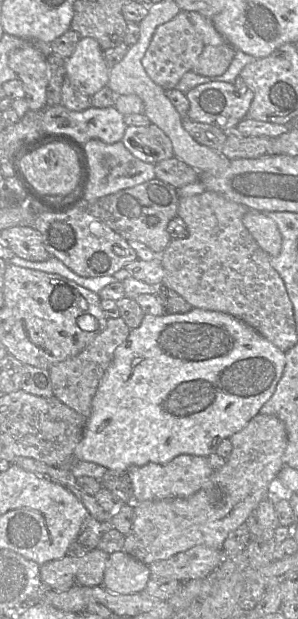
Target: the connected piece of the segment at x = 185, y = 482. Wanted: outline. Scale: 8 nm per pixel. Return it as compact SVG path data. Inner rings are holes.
M186 454L179 455L166 464L148 463L143 466L132 466L126 471L133 491L132 504L144 501L187 498L199 491L210 479L213 472L214 470L207 457Z

